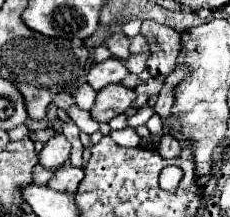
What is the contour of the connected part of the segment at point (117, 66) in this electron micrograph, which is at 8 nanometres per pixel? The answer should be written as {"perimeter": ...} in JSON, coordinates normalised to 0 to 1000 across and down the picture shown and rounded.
{"perimeter":[[[474,263],[465,281],[396,309],[396,327],[378,336],[378,382],[413,419],[439,419],[448,401],[465,401],[483,382],[526,382],[543,346],[552,346],[552,318],[543,318],[535,281],[517,281],[500,263]]]}

